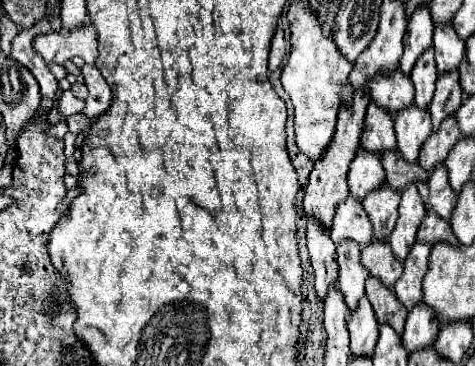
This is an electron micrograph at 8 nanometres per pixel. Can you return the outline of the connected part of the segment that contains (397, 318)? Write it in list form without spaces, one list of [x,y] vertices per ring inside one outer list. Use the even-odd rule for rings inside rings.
[[[368,277],[366,281],[366,297],[374,309],[374,315],[380,325],[390,325],[398,335],[404,333],[406,309],[400,305],[392,289],[386,289],[376,277]]]

